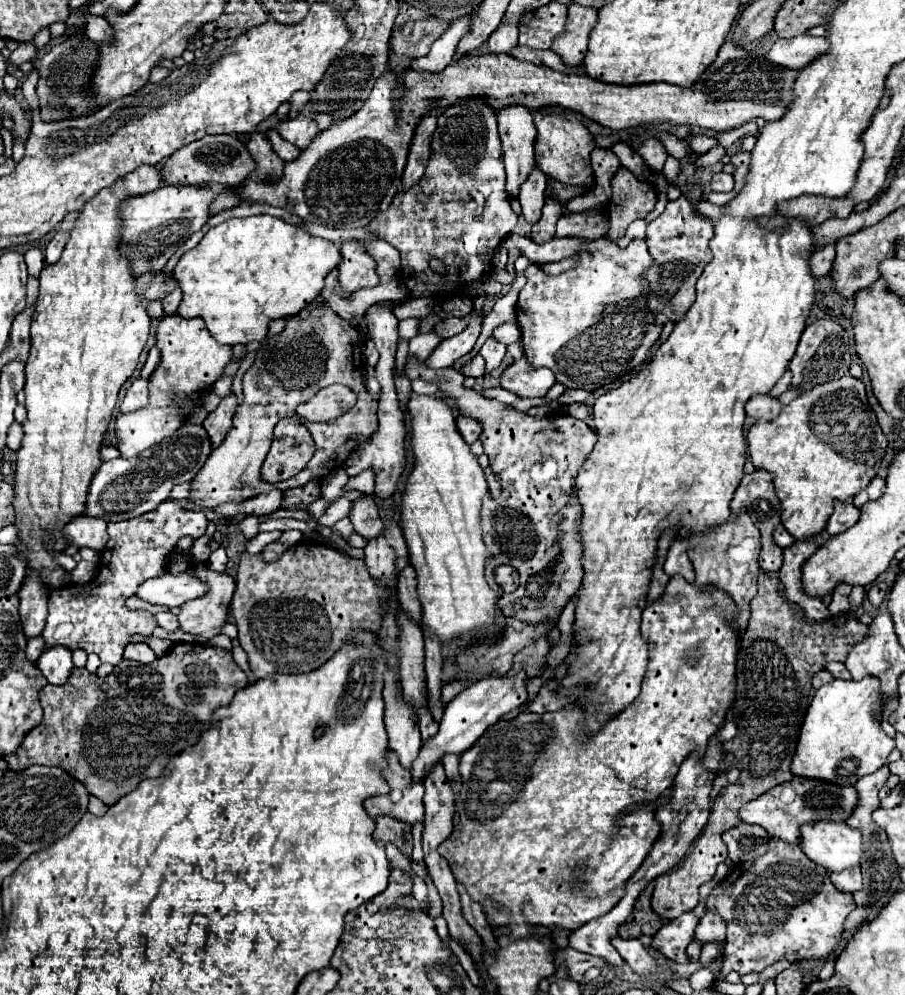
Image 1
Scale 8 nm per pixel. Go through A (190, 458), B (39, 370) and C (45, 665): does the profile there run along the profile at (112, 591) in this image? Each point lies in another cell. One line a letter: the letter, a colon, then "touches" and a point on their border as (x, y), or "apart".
A: touches (141, 514)
B: touches (60, 588)
C: touches (60, 644)

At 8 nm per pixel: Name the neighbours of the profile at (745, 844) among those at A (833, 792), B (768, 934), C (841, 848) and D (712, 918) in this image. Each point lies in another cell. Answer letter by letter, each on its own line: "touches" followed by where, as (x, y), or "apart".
A: touches (759, 825)
B: touches (758, 857)
C: apart
D: apart

